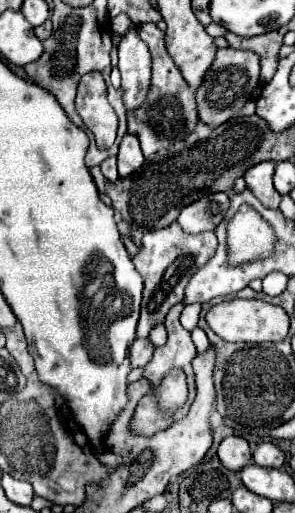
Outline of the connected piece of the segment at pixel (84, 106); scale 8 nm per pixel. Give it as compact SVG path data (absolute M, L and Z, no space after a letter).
M88 72L82 76L76 94L76 110L86 128L96 136L96 144L100 148L110 148L116 140L118 118L108 102L106 84L100 72Z

